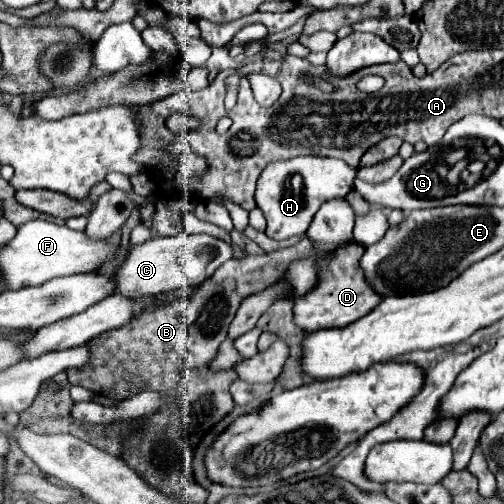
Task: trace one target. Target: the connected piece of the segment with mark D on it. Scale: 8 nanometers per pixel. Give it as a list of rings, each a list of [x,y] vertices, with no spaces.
[[[350,242],[350,244],[344,244],[342,248],[338,248],[336,252],[332,252],[330,256],[324,256],[330,260],[318,262],[320,278],[316,282],[316,288],[306,292],[304,298],[296,300],[296,306],[294,306],[298,326],[302,326],[310,332],[324,330],[324,328],[344,328],[344,326],[360,320],[368,312],[372,312],[382,302],[382,296],[378,292],[374,292],[374,288],[370,286],[370,282],[364,276],[364,270],[360,268],[362,254],[364,254],[364,246],[358,242]]]

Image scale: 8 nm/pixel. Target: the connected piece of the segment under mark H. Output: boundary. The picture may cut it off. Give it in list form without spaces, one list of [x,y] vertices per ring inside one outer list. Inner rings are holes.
[[[298,156],[268,164],[260,174],[256,188],[256,206],[268,220],[266,234],[272,240],[286,240],[294,234],[304,234],[324,200],[330,200],[332,196],[346,196],[352,190],[354,178],[356,170],[348,168],[342,160],[336,158]]]

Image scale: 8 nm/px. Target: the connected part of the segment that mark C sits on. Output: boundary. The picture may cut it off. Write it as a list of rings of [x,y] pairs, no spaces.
[[[182,230],[180,234],[170,238],[150,238],[148,242],[134,246],[128,258],[118,266],[114,274],[116,278],[114,294],[136,298],[136,296],[166,294],[170,290],[178,290],[186,286],[196,288],[232,256],[234,252],[228,242],[208,234],[188,234],[186,230]]]

